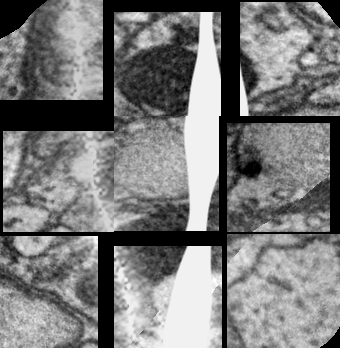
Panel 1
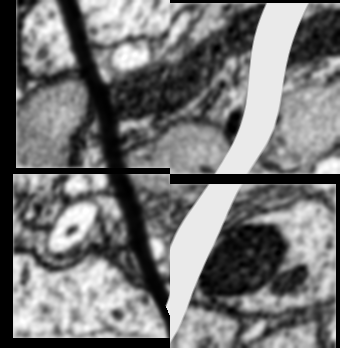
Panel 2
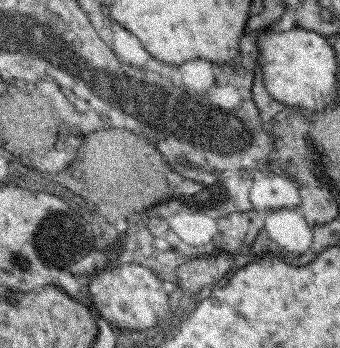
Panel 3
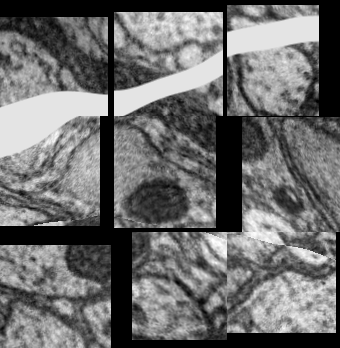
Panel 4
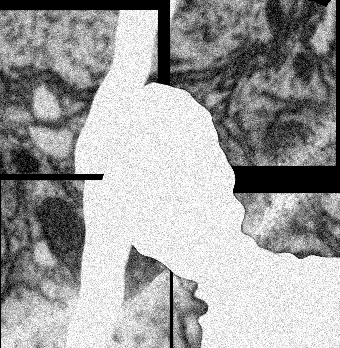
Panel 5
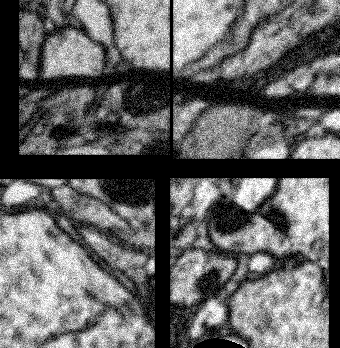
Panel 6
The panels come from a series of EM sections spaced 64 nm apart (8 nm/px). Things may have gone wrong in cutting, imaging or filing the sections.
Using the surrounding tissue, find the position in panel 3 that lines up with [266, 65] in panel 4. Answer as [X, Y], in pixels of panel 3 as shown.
[285, 57]

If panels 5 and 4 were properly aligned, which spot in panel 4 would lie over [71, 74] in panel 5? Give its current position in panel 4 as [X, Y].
[298, 278]

